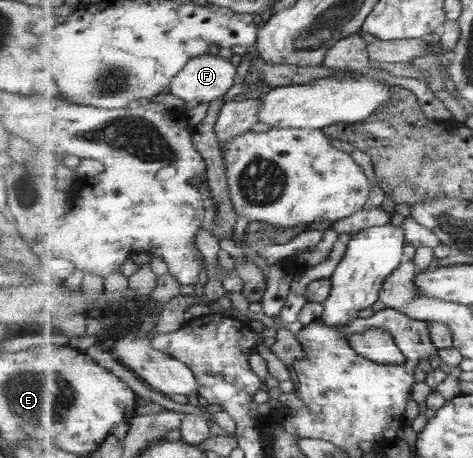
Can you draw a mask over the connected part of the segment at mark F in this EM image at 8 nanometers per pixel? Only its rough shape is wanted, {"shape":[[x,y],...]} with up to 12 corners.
{"shape":[[218,55],[192,58],[170,84],[187,104],[223,99],[237,67]]}

